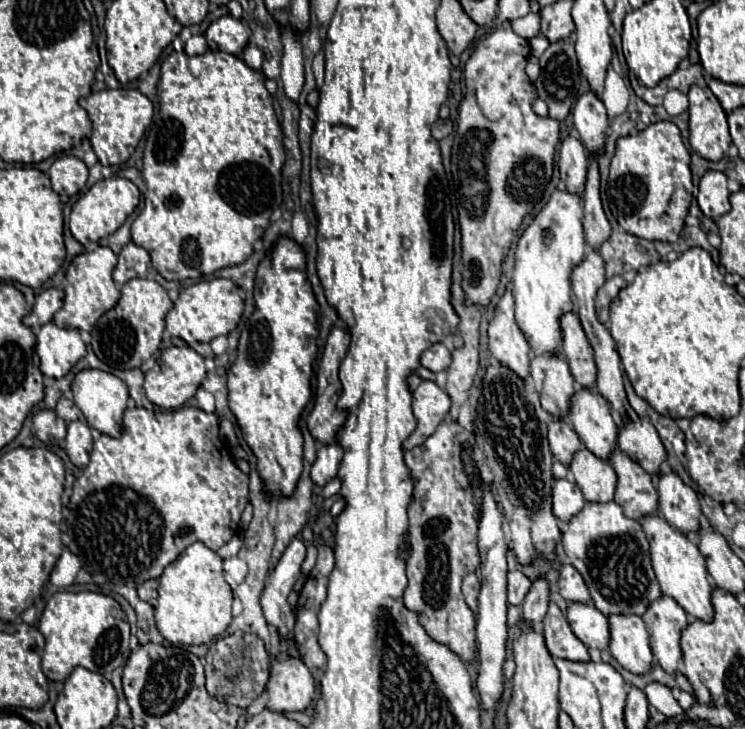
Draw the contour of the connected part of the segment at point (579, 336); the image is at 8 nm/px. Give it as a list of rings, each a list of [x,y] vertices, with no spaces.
[[[566,312],[560,316],[562,328],[562,352],[570,364],[570,372],[580,386],[594,386],[596,364],[594,350],[584,334],[580,318],[576,312]]]

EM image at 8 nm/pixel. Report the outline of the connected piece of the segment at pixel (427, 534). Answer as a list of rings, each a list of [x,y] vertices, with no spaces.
[[[452,420],[442,422],[438,430],[430,438],[426,438],[422,446],[416,446],[404,454],[404,462],[410,468],[412,476],[416,478],[412,502],[408,506],[410,556],[406,558],[408,588],[404,592],[404,604],[406,608],[422,614],[420,622],[434,640],[450,646],[462,660],[472,660],[476,654],[476,624],[472,610],[466,606],[462,598],[460,584],[468,572],[474,572],[480,566],[478,524],[482,516],[482,490],[480,486],[472,486],[472,476],[466,472],[462,460],[464,448],[472,448],[472,432],[462,428],[456,420]]]

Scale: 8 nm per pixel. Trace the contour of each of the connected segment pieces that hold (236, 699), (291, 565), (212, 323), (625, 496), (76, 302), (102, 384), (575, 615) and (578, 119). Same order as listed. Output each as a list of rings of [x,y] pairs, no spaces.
[[[230,634],[212,642],[206,654],[206,690],[220,702],[248,708],[256,700],[270,676],[270,654],[256,634]]]
[[[294,538],[284,550],[284,554],[280,556],[280,560],[276,562],[274,570],[268,574],[268,582],[260,596],[260,604],[268,624],[272,624],[282,636],[292,636],[294,614],[286,602],[286,596],[290,594],[300,574],[300,564],[304,556],[306,556],[306,548],[302,540]]]
[[[214,278],[214,280],[204,280],[198,284],[192,284],[180,292],[178,302],[166,316],[166,330],[172,336],[178,336],[180,326],[188,328],[190,334],[198,342],[210,342],[216,336],[226,336],[238,326],[238,320],[242,316],[244,302],[238,294],[238,286],[228,280],[228,278]]]
[[[614,448],[610,454],[610,464],[618,474],[614,500],[622,506],[624,514],[634,520],[642,518],[642,514],[656,514],[658,492],[652,476],[620,448]]]
[[[98,246],[92,252],[82,252],[72,258],[66,268],[66,290],[64,290],[64,306],[54,314],[54,324],[62,328],[78,328],[78,330],[92,330],[94,322],[110,310],[118,298],[120,290],[112,280],[112,270],[116,266],[116,254],[108,246]]]
[[[92,368],[80,370],[72,380],[72,394],[74,394],[74,404],[80,408],[80,412],[86,416],[86,422],[92,428],[100,430],[102,434],[118,438],[118,434],[122,432],[122,414],[128,402],[128,388],[118,376]]]
[[[568,602],[566,618],[572,632],[590,648],[608,648],[608,620],[592,604]]]
[[[588,90],[578,98],[572,110],[572,118],[578,136],[582,138],[582,144],[590,150],[590,154],[602,154],[606,138],[604,132],[608,128],[608,114],[604,102],[596,96],[596,92]]]

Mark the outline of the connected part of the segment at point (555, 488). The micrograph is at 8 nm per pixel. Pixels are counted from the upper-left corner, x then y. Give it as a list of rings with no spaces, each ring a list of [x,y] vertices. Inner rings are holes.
[[[554,478],[554,484],[552,484],[552,512],[558,520],[568,522],[574,514],[578,514],[578,510],[582,510],[584,502],[586,500],[584,500],[580,488],[574,486],[574,482],[570,482],[566,478]]]

